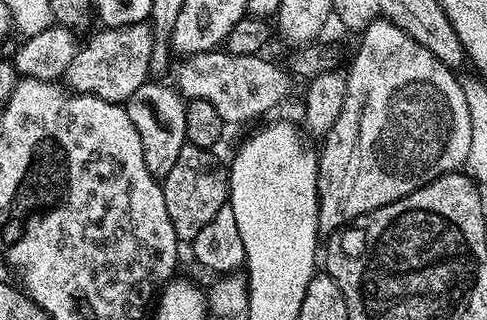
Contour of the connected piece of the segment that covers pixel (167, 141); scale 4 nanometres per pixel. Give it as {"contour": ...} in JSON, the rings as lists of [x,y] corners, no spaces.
{"contour":[[[149,80],[133,92],[126,100],[129,118],[137,128],[137,136],[141,136],[141,148],[145,148],[145,162],[149,164],[149,172],[158,179],[163,179],[177,164],[177,156],[181,156],[181,148],[188,145],[186,136],[186,110],[188,103],[174,85],[162,86],[159,80]]]}

